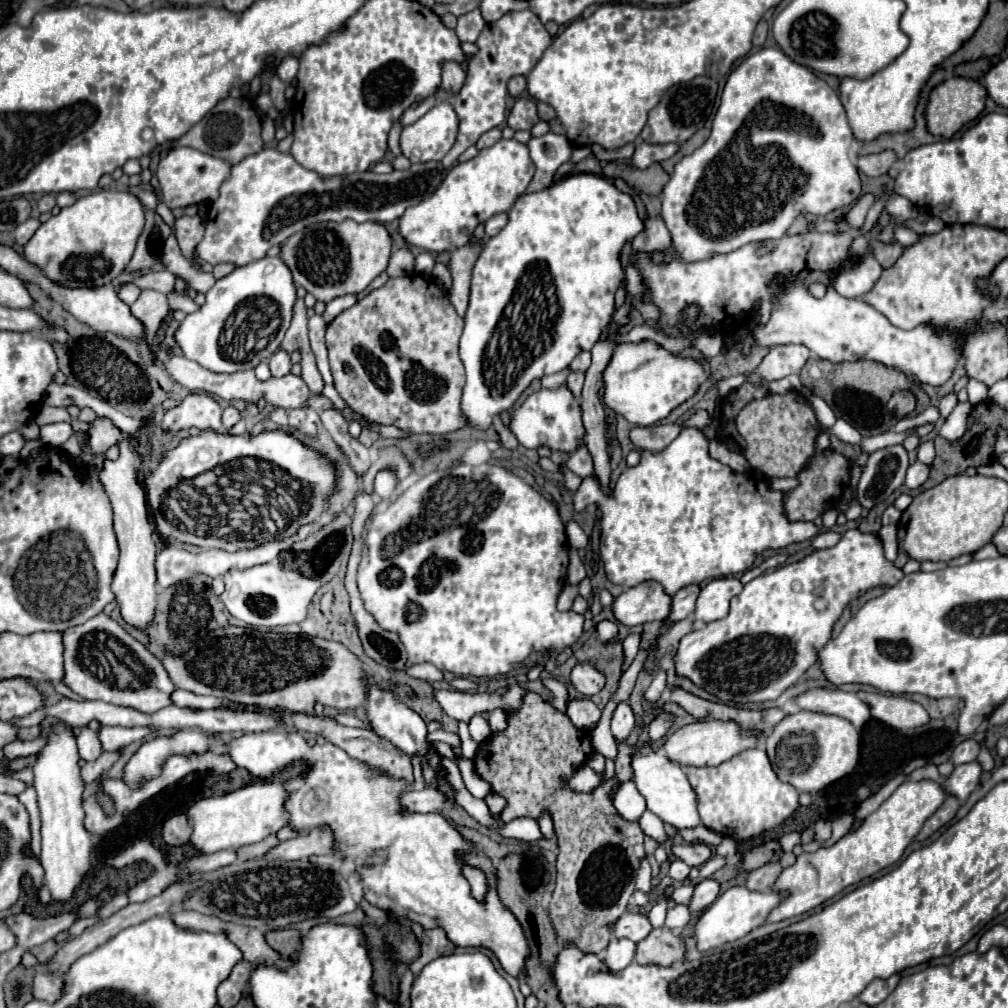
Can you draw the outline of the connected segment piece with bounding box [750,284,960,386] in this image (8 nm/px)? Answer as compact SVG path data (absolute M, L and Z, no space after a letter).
M788 284L766 324L754 324L752 344L770 348L776 344L806 344L816 356L830 362L876 360L916 378L922 384L944 384L960 360L960 336L936 332L930 326L900 330L862 300L848 300L828 288L824 298L816 298L804 284Z

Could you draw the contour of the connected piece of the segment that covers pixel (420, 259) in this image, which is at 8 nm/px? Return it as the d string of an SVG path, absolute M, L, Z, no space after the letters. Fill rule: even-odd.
M422 252L416 256L416 274L430 276L434 268L434 256L430 252Z

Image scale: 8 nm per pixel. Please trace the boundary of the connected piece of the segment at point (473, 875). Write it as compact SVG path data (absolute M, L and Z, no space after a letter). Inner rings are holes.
M462 864L462 876L468 880L470 888L472 888L472 898L480 900L480 902L486 902L486 896L488 896L488 876L482 868L476 868L472 864Z

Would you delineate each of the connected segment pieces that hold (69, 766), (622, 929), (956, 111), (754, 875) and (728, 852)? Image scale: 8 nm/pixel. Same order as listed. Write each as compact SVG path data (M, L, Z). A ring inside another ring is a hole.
M64 722L52 724L46 734L46 744L40 752L36 752L36 762L32 766L34 772L34 788L38 792L38 806L42 816L42 866L46 870L46 886L50 888L52 900L68 902L74 898L76 888L82 884L84 876L92 866L92 840L90 832L84 828L84 780L80 776L80 756L76 746L76 736L70 726Z
M626 912L624 916L620 916L620 920L616 920L616 924L612 924L612 934L616 938L630 938L632 942L640 942L650 934L652 926L648 922L648 916L644 914L630 914Z
M954 76L954 78L942 82L940 86L936 86L930 92L930 104L928 104L928 110L926 110L928 130L934 136L952 138L958 130L962 130L968 122L976 120L982 114L982 110L986 106L986 98L988 98L988 92L978 80L968 80L968 78Z
M764 864L764 868L756 868L748 874L746 888L754 890L754 892L764 892L774 884L774 880L778 878L780 872L782 872L780 864Z
M722 836L722 842L716 846L716 852L722 854L722 856L728 856L728 858L734 858L734 854L736 854L736 840L728 838L728 836Z

